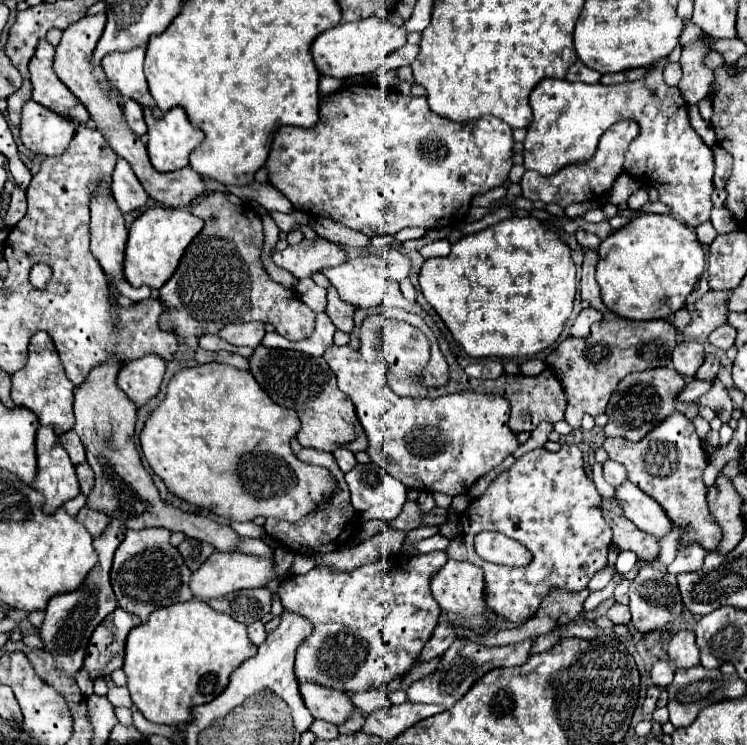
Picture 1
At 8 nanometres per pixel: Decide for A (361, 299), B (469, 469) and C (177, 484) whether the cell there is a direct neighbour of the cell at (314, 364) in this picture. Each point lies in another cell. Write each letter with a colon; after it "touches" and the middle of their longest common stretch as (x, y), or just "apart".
A: apart
B: touches (338, 386)
C: touches (276, 402)

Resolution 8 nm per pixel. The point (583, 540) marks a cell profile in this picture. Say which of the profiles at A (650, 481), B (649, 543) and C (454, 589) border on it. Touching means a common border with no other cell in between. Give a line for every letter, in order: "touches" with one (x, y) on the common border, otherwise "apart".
A: apart
B: touches (608, 524)
C: touches (484, 581)

